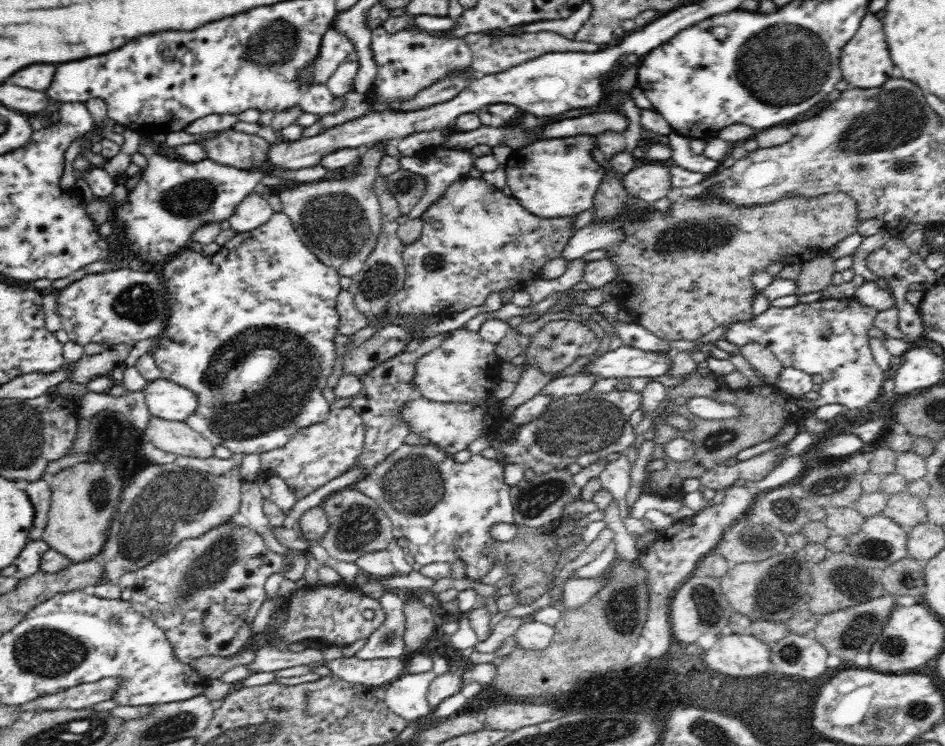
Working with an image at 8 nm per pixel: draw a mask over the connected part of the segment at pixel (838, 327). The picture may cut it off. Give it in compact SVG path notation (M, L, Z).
M841 298L841 299L818 299L817 301L810 302L810 303L801 303L799 302L796 306L791 306L790 308L778 308L778 307L770 307L768 310L762 312L762 314L756 315L753 317L752 320L748 322L736 322L736 323L728 323L725 326L724 333L721 335L722 340L726 340L726 342L731 342L736 346L742 348L747 342L757 342L760 343L762 346L769 349L769 351L774 355L781 362L782 367L792 367L798 370L802 370L807 372L810 375L813 374L820 374L823 378L822 388L820 389L820 398L816 401L807 400L806 402L802 402L801 400L792 401L791 406L792 409L794 408L805 408L809 409L812 412L815 408L823 406L825 404L832 404L833 402L840 402L840 404L844 404L847 409L860 409L865 410L866 406L876 400L877 398L881 397L882 392L882 384L886 379L886 371L882 370L882 368L874 361L872 357L872 353L870 353L870 345L868 345L868 332L869 328L873 327L873 320L875 319L876 311L870 307L863 305L862 303L856 301L854 298Z

